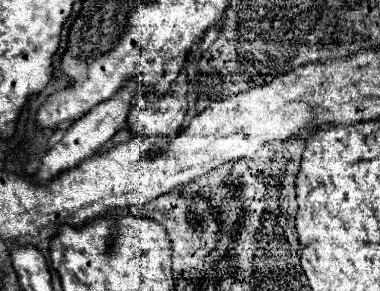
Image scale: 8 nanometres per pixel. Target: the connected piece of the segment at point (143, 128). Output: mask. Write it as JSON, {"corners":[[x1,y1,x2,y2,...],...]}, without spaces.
{"corners":[[167,93,155,104,148,101,145,96,138,96,133,102,135,103,130,109,127,121,130,131,135,136,155,138,155,140,159,140,159,144,163,144,169,136,175,136,181,130,183,118,188,109,186,96,174,96]]}

